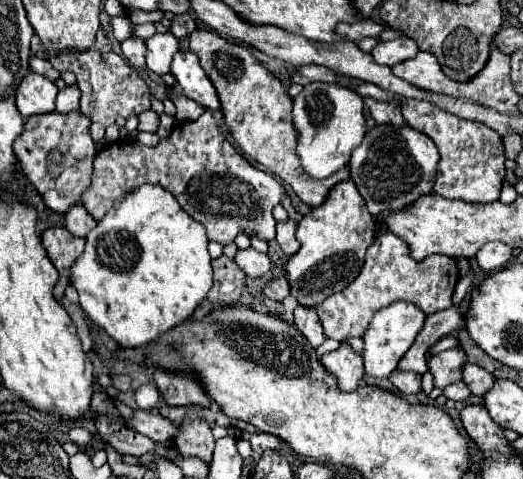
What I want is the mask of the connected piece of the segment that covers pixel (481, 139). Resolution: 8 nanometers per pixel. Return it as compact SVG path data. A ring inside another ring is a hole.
M409 98L401 112L413 130L427 134L439 148L441 164L433 186L439 196L461 198L465 202L494 202L499 199L505 176L505 146L499 132L477 120L453 116L429 100Z

